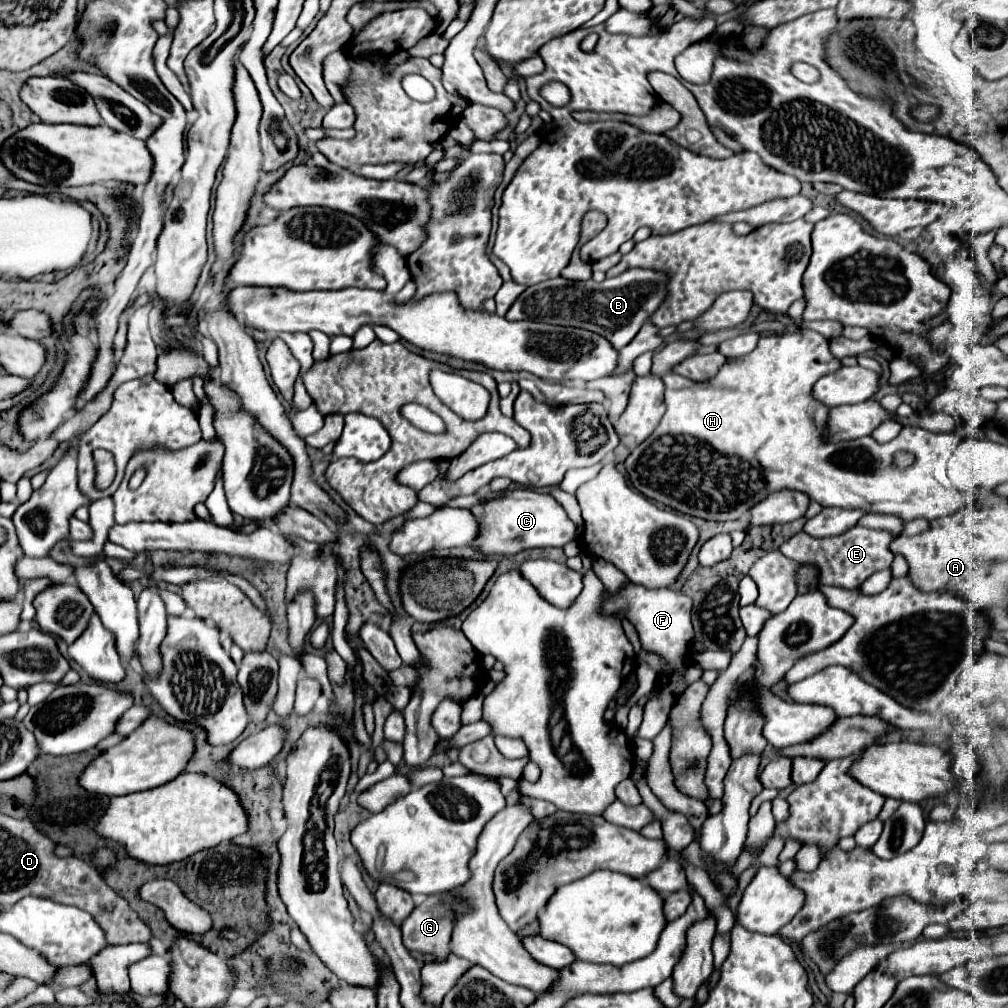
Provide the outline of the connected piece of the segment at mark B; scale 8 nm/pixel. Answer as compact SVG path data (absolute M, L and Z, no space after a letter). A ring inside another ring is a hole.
M629 268L615 278L605 278L603 282L585 280L575 282L567 278L553 278L547 282L539 282L535 286L527 286L519 300L507 312L507 320L543 320L547 324L559 326L577 326L605 336L613 348L621 350L627 346L645 320L659 308L659 304L667 298L667 282L669 276L661 270L647 268Z

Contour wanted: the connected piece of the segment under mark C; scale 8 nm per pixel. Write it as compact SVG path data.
M513 488L497 498L483 500L471 508L479 520L479 536L475 536L475 550L483 556L511 556L521 550L565 546L575 539L576 526L559 502L549 494L529 488Z

